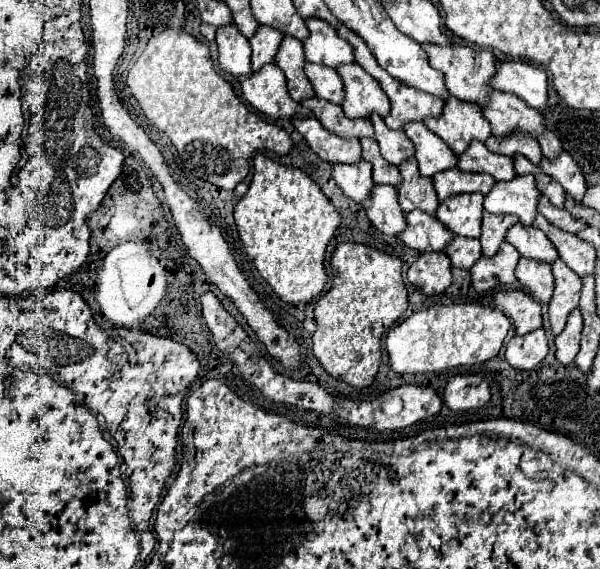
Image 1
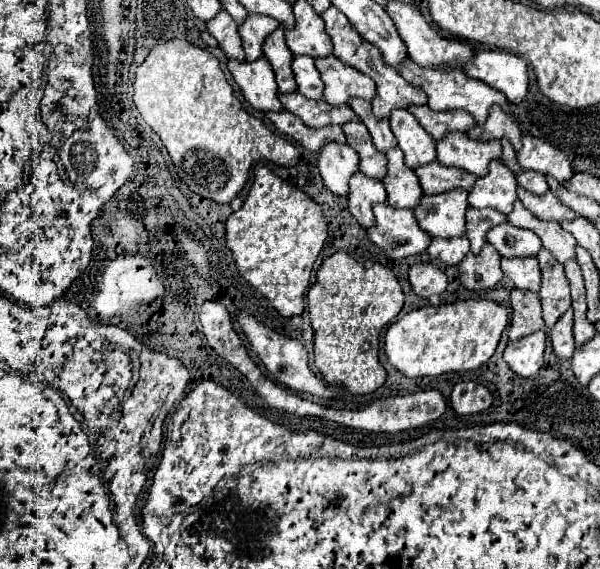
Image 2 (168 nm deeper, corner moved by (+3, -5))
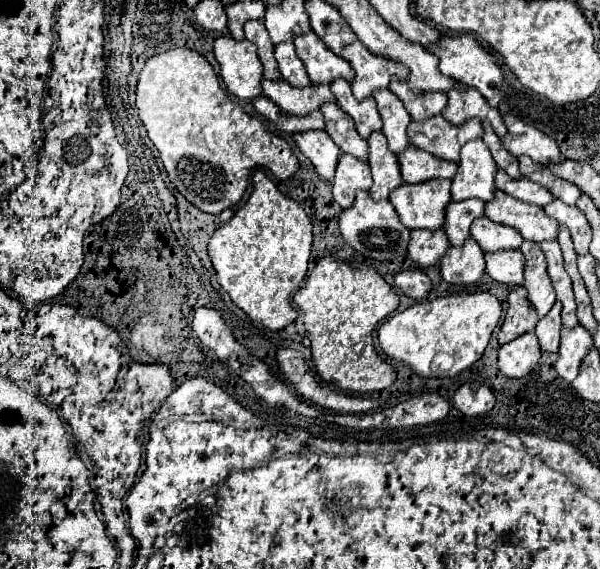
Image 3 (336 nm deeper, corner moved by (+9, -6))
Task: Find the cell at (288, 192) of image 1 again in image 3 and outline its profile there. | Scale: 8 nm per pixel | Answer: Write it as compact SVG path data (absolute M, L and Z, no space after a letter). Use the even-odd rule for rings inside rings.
M263 169L253 173L253 191L247 203L233 215L231 221L223 223L209 241L209 257L217 275L217 283L229 293L231 301L243 309L249 319L261 323L271 331L281 331L297 319L297 311L291 307L291 293L295 293L307 273L307 263L313 243L313 227L305 209L293 199L285 197L275 183L265 175Z

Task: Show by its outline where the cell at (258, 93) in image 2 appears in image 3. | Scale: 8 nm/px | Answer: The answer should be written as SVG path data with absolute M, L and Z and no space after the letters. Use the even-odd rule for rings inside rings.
M217 37L213 51L229 93L241 101L251 101L261 95L261 61L257 57L257 47L251 41Z

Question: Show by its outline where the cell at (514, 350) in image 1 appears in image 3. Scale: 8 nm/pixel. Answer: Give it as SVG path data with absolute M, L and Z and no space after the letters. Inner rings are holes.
M533 331L499 347L499 369L507 377L525 377L531 373L541 357L539 341Z

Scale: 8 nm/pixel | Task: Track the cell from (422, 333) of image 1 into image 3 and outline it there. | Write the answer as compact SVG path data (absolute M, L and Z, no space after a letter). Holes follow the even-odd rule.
M491 293L437 297L389 317L379 327L379 345L387 357L411 365L421 377L455 377L483 355L499 317L501 303Z

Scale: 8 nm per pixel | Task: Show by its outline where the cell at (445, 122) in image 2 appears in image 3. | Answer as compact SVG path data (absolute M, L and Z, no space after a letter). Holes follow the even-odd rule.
M393 77L393 81L389 83L389 89L403 101L405 109L415 121L425 121L433 115L439 115L447 105L445 93L413 93L409 85L397 77Z

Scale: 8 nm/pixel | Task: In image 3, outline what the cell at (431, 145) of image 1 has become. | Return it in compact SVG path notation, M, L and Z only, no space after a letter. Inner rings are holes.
M377 89L373 93L373 99L377 101L377 111L383 121L381 133L387 137L387 145L391 153L401 153L409 145L407 137L407 125L411 121L409 113L397 101L397 95L391 89Z

